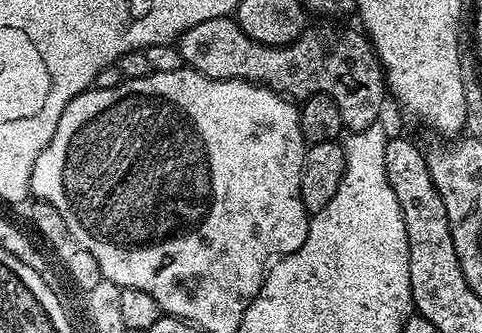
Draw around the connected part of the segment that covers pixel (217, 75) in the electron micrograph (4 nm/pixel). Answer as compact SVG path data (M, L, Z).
M227 16L220 17L219 19L206 19L204 23L195 23L195 27L191 27L182 37L177 38L175 44L182 62L184 62L188 68L194 69L197 73L202 73L204 77L210 77L213 81L252 81L254 85L264 85L266 89L274 89L275 92L289 99L304 99L316 93L327 95L331 99L335 99L335 107L339 107L339 115L343 115L345 129L356 131L378 124L380 117L377 116L380 115L381 108L385 105L385 97L387 101L387 86L381 63L378 61L376 53L373 52L373 47L368 36L366 36L360 28L357 29L344 29L341 25L317 25L314 29L313 26L306 28L305 32L299 34L289 45L264 45L255 39L251 39L237 26L236 20L234 20L232 16Z

